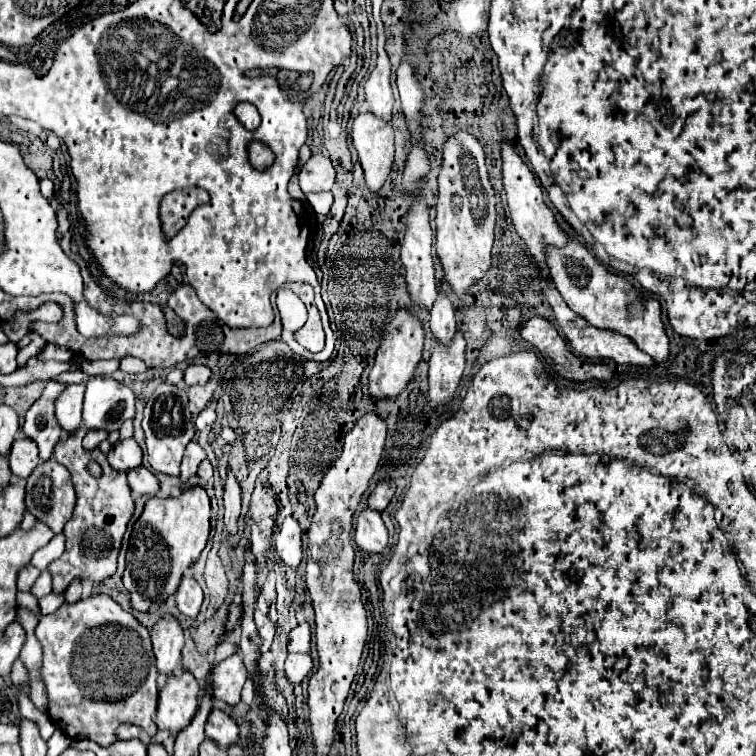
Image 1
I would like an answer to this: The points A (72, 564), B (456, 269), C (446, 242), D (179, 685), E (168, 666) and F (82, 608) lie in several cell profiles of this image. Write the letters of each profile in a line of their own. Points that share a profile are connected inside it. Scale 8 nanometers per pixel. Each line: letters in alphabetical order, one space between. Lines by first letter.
A
B C
D
E
F

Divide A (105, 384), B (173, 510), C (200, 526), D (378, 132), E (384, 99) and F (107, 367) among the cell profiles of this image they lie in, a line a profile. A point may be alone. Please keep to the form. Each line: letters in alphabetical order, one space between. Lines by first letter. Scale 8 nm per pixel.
A
B C
D
E
F

